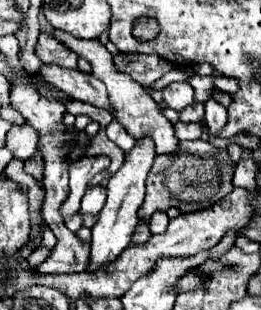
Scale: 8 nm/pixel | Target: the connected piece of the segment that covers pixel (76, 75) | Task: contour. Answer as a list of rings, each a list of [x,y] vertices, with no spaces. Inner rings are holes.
[[[42,64],[38,74],[42,76],[42,80],[66,92],[74,100],[84,100],[88,104],[110,110],[106,86],[102,84],[102,80],[94,78],[92,74],[84,74],[80,70],[68,70],[56,64]]]

